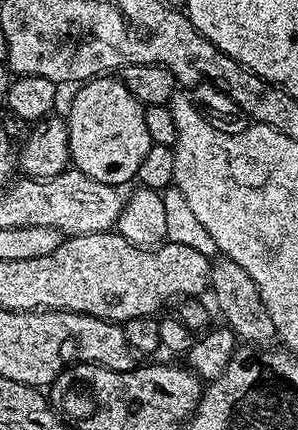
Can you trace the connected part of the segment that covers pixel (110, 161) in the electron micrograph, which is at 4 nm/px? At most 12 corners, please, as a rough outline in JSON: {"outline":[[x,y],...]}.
{"outline":[[115,75],[78,86],[70,164],[134,182],[152,145],[145,106]]}

